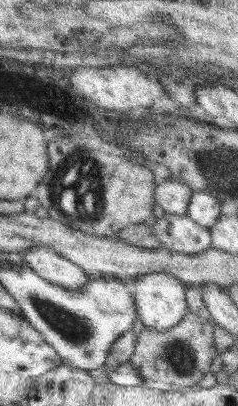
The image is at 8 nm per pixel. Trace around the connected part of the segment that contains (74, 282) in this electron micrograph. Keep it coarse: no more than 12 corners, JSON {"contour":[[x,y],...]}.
{"contour":[[31,246],[22,261],[70,290],[90,279],[82,267],[47,246]]}

